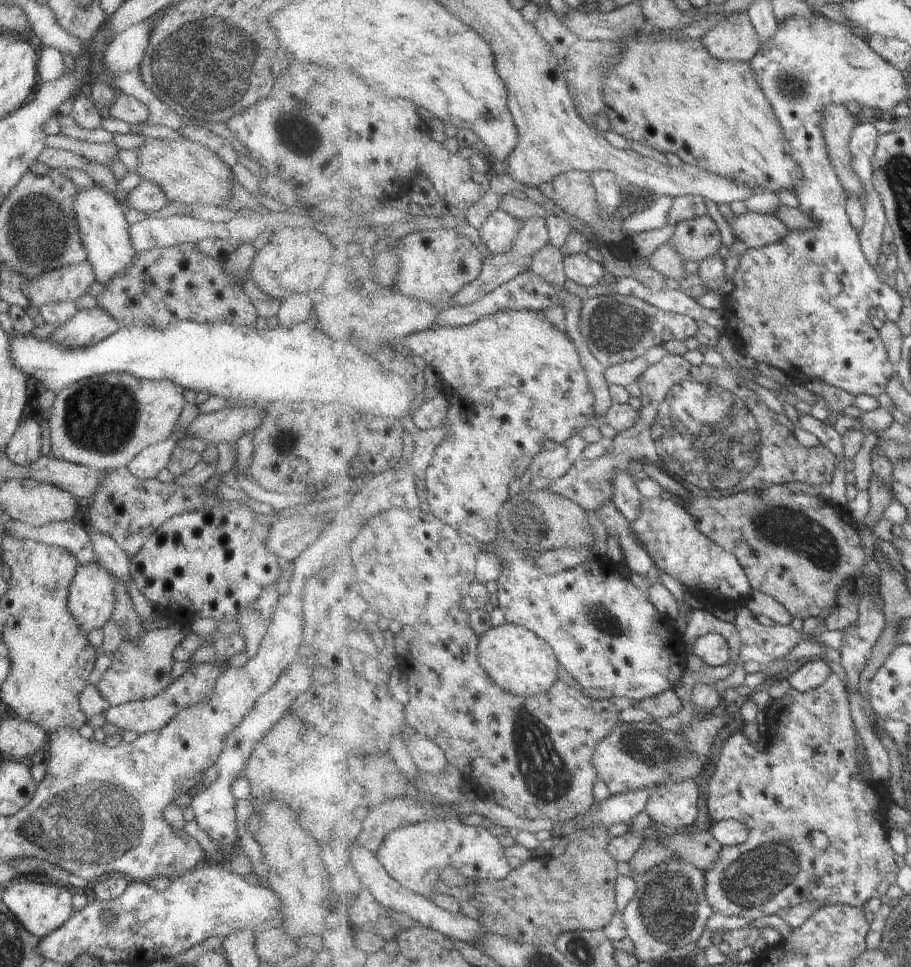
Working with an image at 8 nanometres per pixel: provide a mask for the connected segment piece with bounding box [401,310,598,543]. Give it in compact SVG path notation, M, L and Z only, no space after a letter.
M499 310L497 314L490 315L483 317L479 322L465 325L465 326L450 326L449 328L432 328L431 330L422 330L422 332L416 332L416 334L410 334L410 336L407 337L406 340L402 340L401 342L405 342L414 352L414 355L417 355L418 357L421 357L422 359L425 359L426 362L428 362L429 366L432 366L434 370L436 371L437 376L440 378L441 383L443 384L443 391L444 394L448 398L448 402L450 402L450 412L448 412L448 418L446 418L446 422L444 422L444 428L448 430L448 436L444 438L444 442L436 448L436 458L434 458L434 462L432 462L432 465L430 466L430 469L427 472L426 476L426 484L427 484L427 491L426 491L426 508L429 509L434 515L437 515L438 518L440 518L443 522L449 523L450 526L454 526L457 528L457 530L460 530L462 533L466 533L468 535L471 535L476 540L478 540L481 543L492 543L496 541L498 538L498 530L501 529L501 514L502 510L504 510L504 506L506 502L508 502L508 498L510 498L510 486L512 486L512 482L514 480L522 478L524 476L524 472L527 472L530 468L530 464L534 461L534 458L538 457L538 454L541 454L542 450L545 450L544 446L540 446L541 442L546 442L546 440L555 441L560 444L568 444L570 441L570 438L573 438L578 434L578 432L582 432L582 430L585 430L588 426L591 426L594 424L596 418L595 416L598 414L597 412L597 402L596 398L594 398L594 390L593 387L590 386L590 380L588 375L588 370L585 368L584 362L582 362L581 355L578 352L577 344L574 343L574 340L567 334L562 332L562 330L558 330L556 326L548 318L546 318L546 314L544 312L538 312L538 311L532 311L532 310Z

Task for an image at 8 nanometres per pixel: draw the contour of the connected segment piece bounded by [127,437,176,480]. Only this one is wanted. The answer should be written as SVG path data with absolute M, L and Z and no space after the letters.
M172 437L167 440L152 444L147 448L144 448L136 458L134 458L128 465L128 471L138 480L147 480L150 478L157 478L158 473L167 468L170 461L173 449L175 448L175 442Z

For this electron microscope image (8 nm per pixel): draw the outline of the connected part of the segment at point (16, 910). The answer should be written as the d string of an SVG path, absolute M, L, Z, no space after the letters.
M25 876L14 878L10 884L3 886L2 899L4 905L18 918L18 922L32 935L39 938L48 936L48 932L56 930L72 916L73 893L68 888L55 884L44 884L44 882L28 882Z

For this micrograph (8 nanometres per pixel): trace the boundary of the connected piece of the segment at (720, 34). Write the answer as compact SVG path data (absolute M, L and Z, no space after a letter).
M732 13L702 41L715 58L726 62L752 62L761 50L761 35L749 14Z

